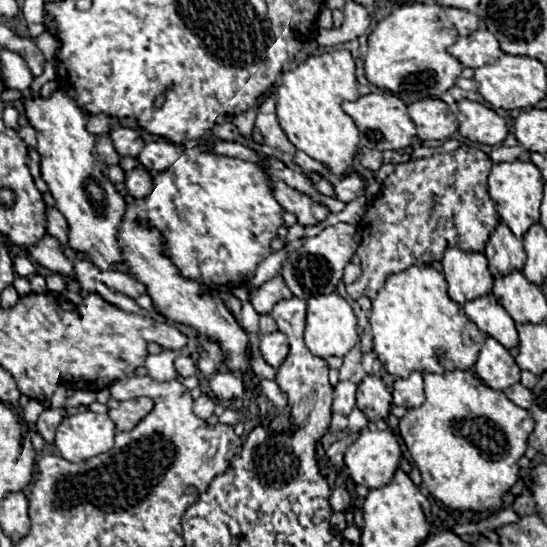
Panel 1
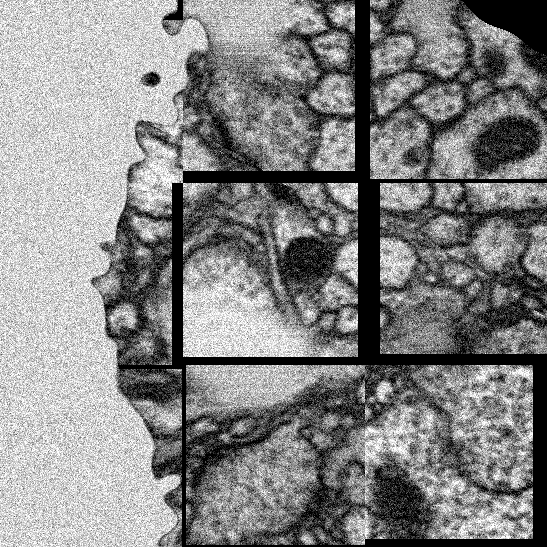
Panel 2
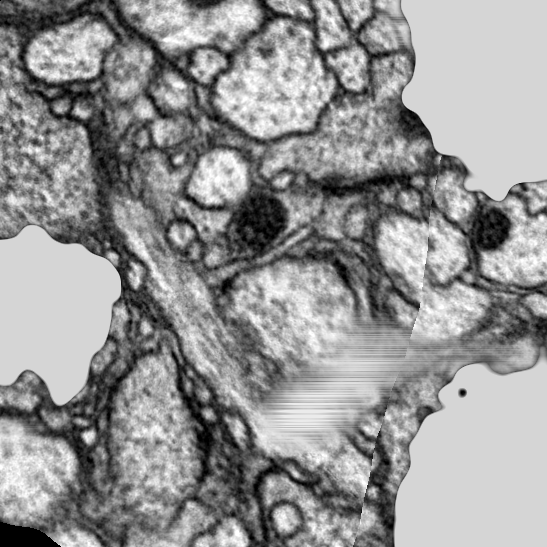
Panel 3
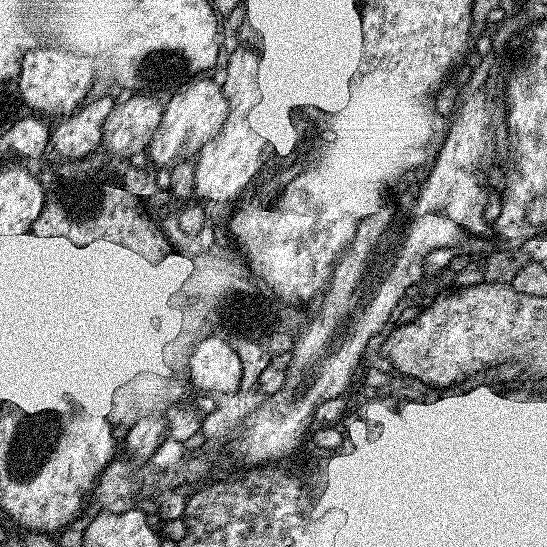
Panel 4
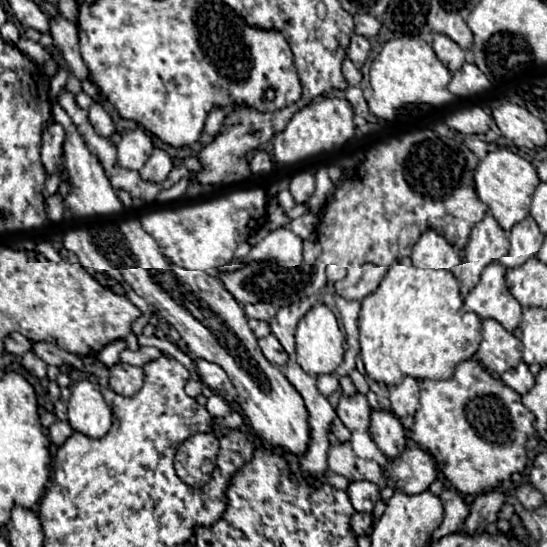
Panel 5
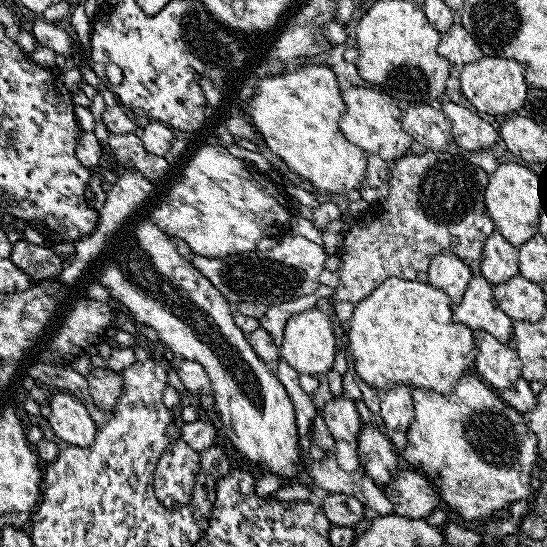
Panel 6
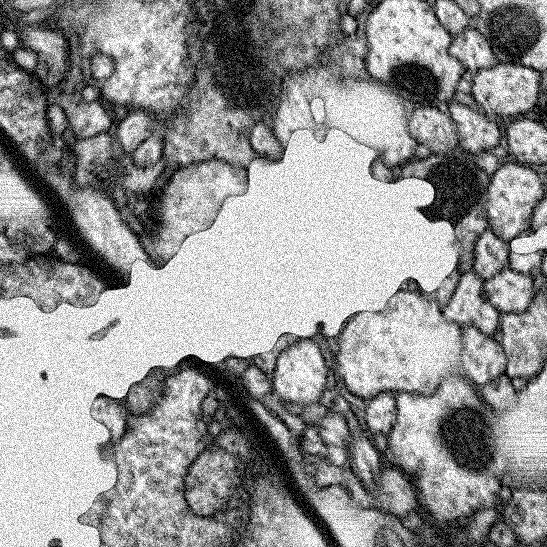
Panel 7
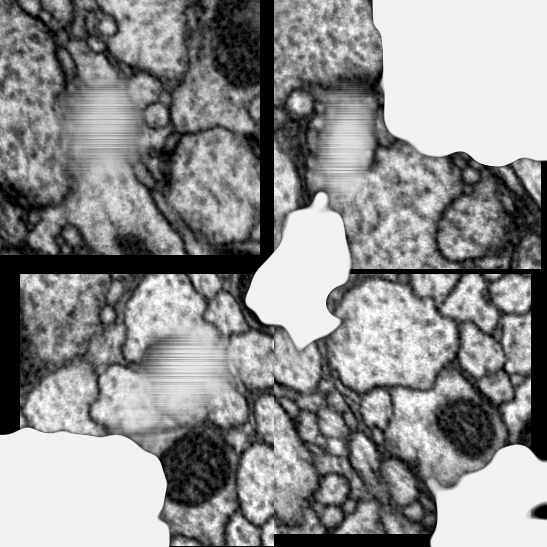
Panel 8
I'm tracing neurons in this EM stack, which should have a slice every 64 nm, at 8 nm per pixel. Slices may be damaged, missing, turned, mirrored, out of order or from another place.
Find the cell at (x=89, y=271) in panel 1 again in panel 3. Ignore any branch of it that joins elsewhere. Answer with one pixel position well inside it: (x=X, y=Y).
(x=235, y=426)

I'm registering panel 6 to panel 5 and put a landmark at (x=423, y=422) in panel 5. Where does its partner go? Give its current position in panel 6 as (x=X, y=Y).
(x=417, y=439)

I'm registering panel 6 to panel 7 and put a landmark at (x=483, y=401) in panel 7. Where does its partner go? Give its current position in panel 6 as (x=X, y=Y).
(x=505, y=402)

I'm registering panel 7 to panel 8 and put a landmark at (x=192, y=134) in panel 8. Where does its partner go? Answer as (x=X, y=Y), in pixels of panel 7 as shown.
(x=185, y=169)

